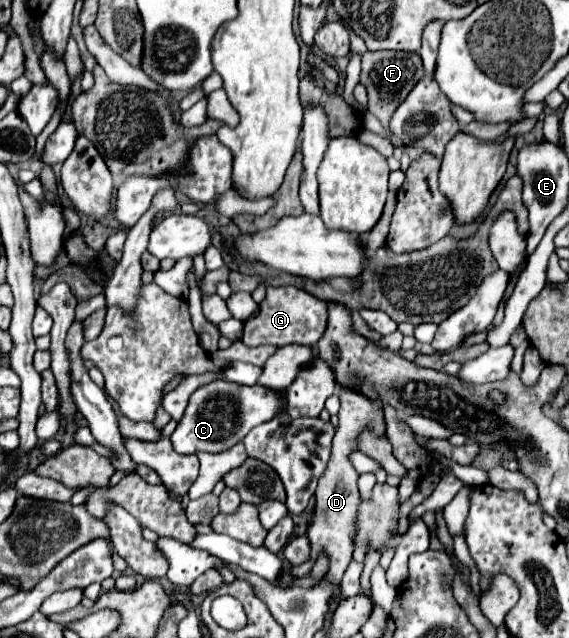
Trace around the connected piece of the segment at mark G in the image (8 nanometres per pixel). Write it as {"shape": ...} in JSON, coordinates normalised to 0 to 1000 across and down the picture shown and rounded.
{"shape":[[[522,448],[473,451],[469,467],[459,473],[455,492],[431,505],[427,539],[434,539],[434,542],[459,542],[459,539],[554,542],[561,536],[561,530],[568,527],[571,511],[575,511],[575,473],[554,467],[550,461],[543,461]]]}

